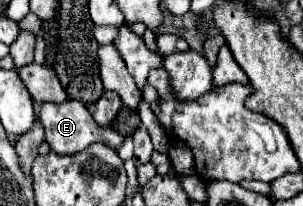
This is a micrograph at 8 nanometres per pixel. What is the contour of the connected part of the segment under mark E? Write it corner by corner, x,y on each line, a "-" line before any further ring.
65,101
61,105
57,103
43,103
41,105
41,123
45,127
45,141
51,145
51,149
59,155
73,155
85,147
89,147
91,143
105,143
113,149
117,149
117,145
123,143
123,135
119,135
115,129
111,127
99,127
97,121
93,119
93,115
89,113
89,109
79,103
79,101

